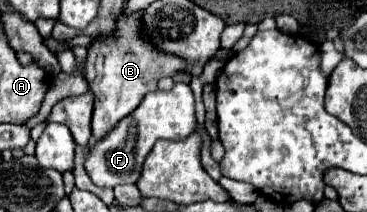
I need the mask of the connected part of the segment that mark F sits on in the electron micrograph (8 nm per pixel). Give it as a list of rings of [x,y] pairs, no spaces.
[[[176,83],[170,91],[146,93],[134,113],[126,115],[118,125],[114,125],[114,129],[110,129],[110,133],[102,141],[94,143],[94,147],[88,145],[88,155],[84,161],[86,173],[98,187],[114,189],[116,185],[136,183],[142,171],[142,163],[158,139],[180,141],[186,139],[194,129],[194,95],[188,85]]]

